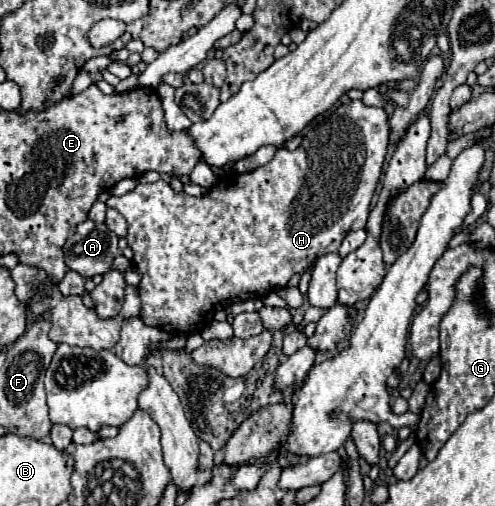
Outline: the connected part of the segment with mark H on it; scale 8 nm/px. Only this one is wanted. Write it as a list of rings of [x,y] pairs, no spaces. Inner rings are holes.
[[[352,99],[350,103],[342,103],[338,109],[336,109],[338,115],[328,115],[324,119],[324,123],[320,123],[316,129],[318,131],[312,131],[308,129],[304,133],[304,141],[300,143],[298,149],[294,151],[288,151],[288,149],[278,149],[274,159],[250,173],[234,173],[234,175],[228,175],[228,177],[222,177],[220,183],[208,193],[208,195],[202,195],[202,197],[192,197],[192,195],[186,195],[184,191],[174,191],[168,183],[164,183],[162,179],[156,181],[156,183],[138,183],[138,187],[126,195],[110,195],[110,199],[106,201],[108,207],[114,207],[120,211],[120,215],[128,221],[128,245],[132,247],[134,251],[134,259],[132,263],[136,265],[136,271],[140,273],[140,283],[138,283],[138,293],[140,293],[140,299],[142,299],[142,321],[150,327],[158,327],[170,335],[188,335],[188,333],[198,333],[202,329],[206,329],[210,325],[210,319],[214,317],[216,311],[236,303],[236,301],[244,301],[244,299],[250,299],[250,297],[256,297],[256,289],[258,289],[258,297],[264,297],[268,295],[270,291],[274,291],[276,287],[284,287],[290,277],[294,273],[304,273],[306,269],[314,267],[314,263],[318,261],[318,257],[326,255],[326,253],[336,253],[342,239],[354,229],[354,223],[356,223],[356,229],[364,229],[366,227],[366,219],[368,219],[368,213],[370,213],[370,201],[372,201],[372,195],[376,191],[376,185],[380,181],[380,175],[382,175],[382,165],[384,165],[384,157],[386,157],[386,147],[388,147],[388,115],[382,107],[366,107],[362,103],[362,99]]]

